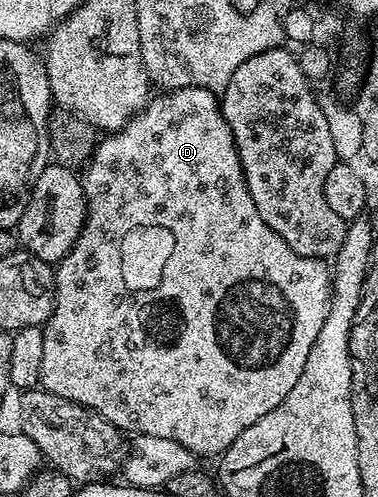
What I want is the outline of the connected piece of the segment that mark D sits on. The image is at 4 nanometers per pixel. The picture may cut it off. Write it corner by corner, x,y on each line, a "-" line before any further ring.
180,87
171,88
163,92
165,95
161,99
149,98
144,104
142,111
136,115
127,125
121,127
115,133
108,133
96,144
96,151
88,160
82,171
82,182
84,184
84,202
88,205
88,214
84,217
84,228
80,230
80,236
75,245
66,253
66,257
55,264
54,274
56,276
56,300
52,306
50,317
42,324
44,336
42,337
42,373
40,374
39,386
43,390
54,393
63,399
69,399
71,403
80,403
90,411
96,411
102,417
106,417
121,432
137,431
137,436
143,437
166,437
178,441
180,447
191,451
197,457
203,455
213,455
219,457
227,451
228,446
237,439
254,421
266,417
270,409
274,409
298,385
298,379
302,377
302,369
306,369
306,357
310,357
310,349
318,341
318,333
322,333
322,325
328,316
328,308
332,302
333,276
330,274
330,267
323,259
311,259
305,255
299,255
277,231
272,229
264,219
262,213
258,211
258,205
254,205
254,197
248,188
248,181
244,174
244,166
240,163
240,150
236,147
236,138
232,135
232,129
222,110
221,100
215,90
208,90
204,87

